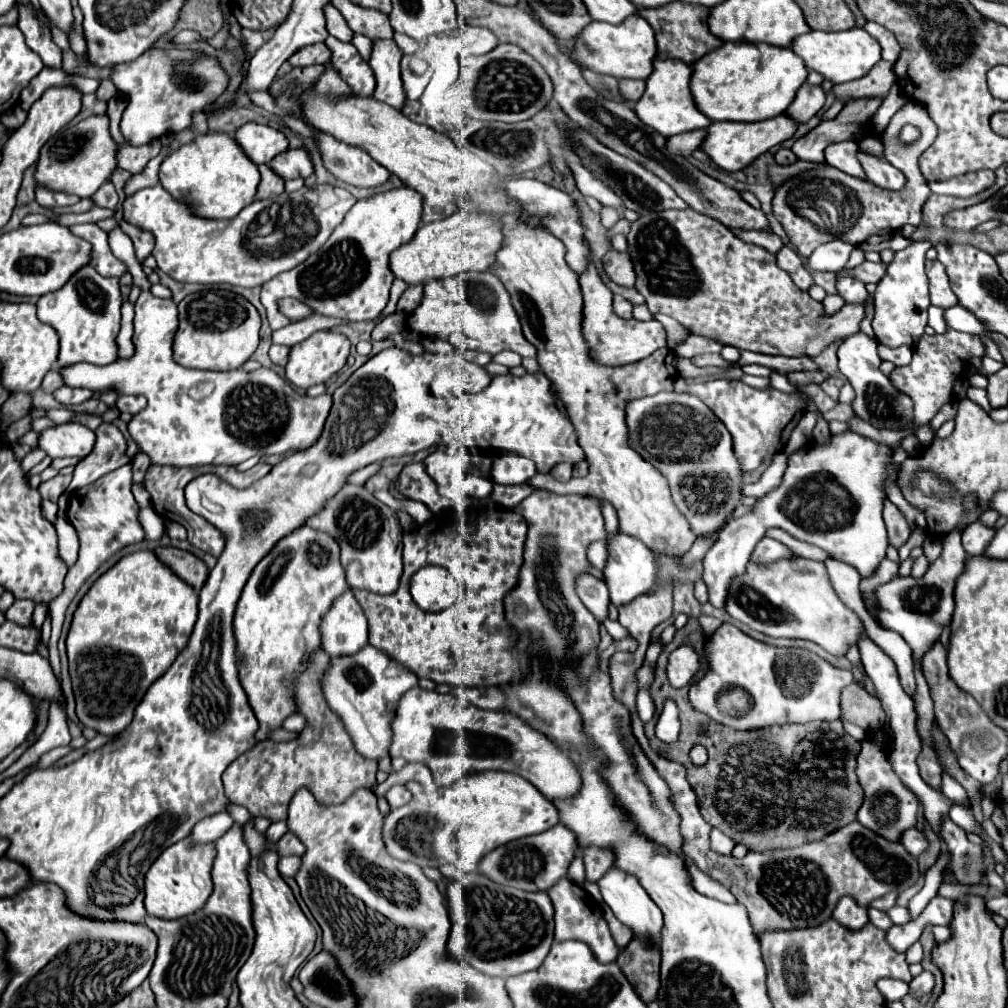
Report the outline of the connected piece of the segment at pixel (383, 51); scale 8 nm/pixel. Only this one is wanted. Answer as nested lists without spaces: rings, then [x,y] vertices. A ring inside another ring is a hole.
[[[374,39],[370,53],[370,67],[376,75],[376,95],[374,99],[392,105],[394,109],[404,107],[404,89],[400,81],[400,59],[402,49],[394,39]]]

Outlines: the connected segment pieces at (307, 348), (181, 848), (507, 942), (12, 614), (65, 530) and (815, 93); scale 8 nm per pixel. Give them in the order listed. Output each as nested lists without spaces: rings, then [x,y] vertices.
[[[324,329],[312,333],[308,339],[302,343],[294,345],[288,353],[288,363],[286,363],[286,379],[300,389],[308,389],[312,385],[324,383],[328,377],[332,377],[336,371],[340,371],[350,355],[350,339],[336,331],[336,329]]]
[[[182,839],[160,853],[146,873],[146,911],[152,917],[160,919],[180,919],[202,909],[208,897],[212,895],[210,865],[214,859],[214,847],[190,845],[190,839]]]
[[[472,873],[470,877],[472,881],[468,885],[462,881],[452,881],[448,885],[448,905],[450,905],[450,921],[452,921],[448,951],[456,959],[494,977],[520,975],[540,967],[540,963],[550,951],[550,945],[554,943],[554,909],[548,895],[542,891],[528,893],[514,887],[498,885],[480,873]]]
[[[18,599],[18,601],[6,611],[6,619],[24,625],[24,623],[28,623],[28,621],[32,619],[32,611],[34,611],[34,601]]]
[[[58,517],[56,523],[56,535],[58,535],[58,555],[60,559],[68,565],[72,565],[78,557],[78,543],[76,543],[76,533],[72,531],[72,525],[66,523],[64,517]]]
[[[804,83],[798,89],[798,95],[790,103],[790,107],[786,109],[786,115],[792,117],[796,123],[806,123],[822,109],[824,99],[826,99],[826,93],[822,91],[822,87],[814,87],[814,85]]]

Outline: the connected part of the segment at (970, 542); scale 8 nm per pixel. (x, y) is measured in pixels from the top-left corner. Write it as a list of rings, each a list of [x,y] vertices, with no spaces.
[[[980,521],[970,523],[964,531],[962,531],[962,545],[968,553],[968,557],[976,557],[984,551],[984,547],[992,541],[994,537],[994,529],[982,525]]]

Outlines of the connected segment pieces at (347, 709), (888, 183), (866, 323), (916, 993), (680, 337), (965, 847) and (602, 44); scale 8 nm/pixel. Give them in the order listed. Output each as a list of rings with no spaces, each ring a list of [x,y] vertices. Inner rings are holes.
[[[366,645],[354,655],[330,657],[330,665],[320,679],[328,707],[342,719],[354,747],[366,759],[384,759],[390,755],[392,721],[400,697],[418,685],[418,677],[380,649]]]
[[[858,149],[858,161],[864,167],[868,181],[872,181],[874,185],[884,189],[902,189],[906,185],[904,173],[896,169],[892,163],[888,163],[884,157],[870,155]]]
[[[869,295],[867,297],[867,313],[866,317],[863,319],[863,321],[860,323],[860,330],[864,331],[869,337],[872,337],[872,339],[876,340],[876,336],[874,335],[874,331],[872,329],[871,322],[874,317],[874,305],[873,305],[874,299]]]
[[[922,971],[918,977],[914,977],[910,981],[910,995],[916,999],[922,999],[924,995],[928,995],[934,987],[934,977],[930,971]]]
[[[656,314],[653,318],[663,324],[667,332],[667,345],[671,349],[674,349],[676,345],[684,342],[690,335],[690,332],[686,328],[667,315]]]
[[[950,817],[942,819],[940,837],[946,841],[952,861],[950,867],[962,885],[974,885],[984,881],[984,863],[982,863],[982,847],[972,845],[966,839],[966,831],[958,827]]]
[[[630,15],[620,25],[592,21],[568,45],[572,47],[570,51],[580,67],[602,75],[612,75],[616,79],[646,79],[652,73],[652,59],[656,57],[654,31],[640,15]]]

